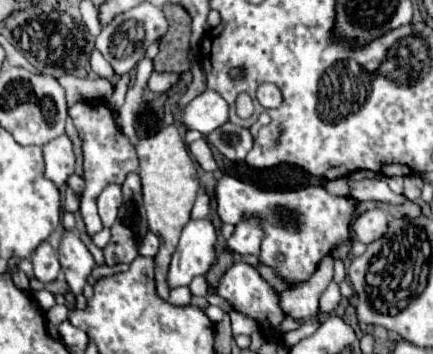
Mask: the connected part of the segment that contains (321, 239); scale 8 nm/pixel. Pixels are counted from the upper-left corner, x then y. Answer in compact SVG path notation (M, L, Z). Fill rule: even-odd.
M223 175L217 183L217 213L221 221L237 225L247 217L257 217L265 231L259 261L273 267L289 287L305 283L317 271L317 265L325 255L349 241L357 205L357 199L335 197L321 185L297 191L265 191L231 175ZM279 257L283 257L283 261L279 261Z

